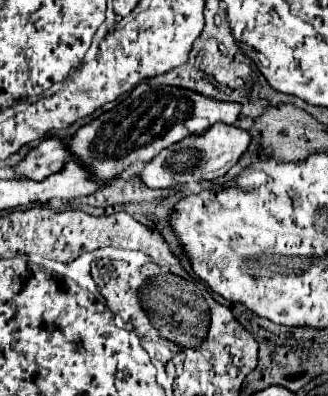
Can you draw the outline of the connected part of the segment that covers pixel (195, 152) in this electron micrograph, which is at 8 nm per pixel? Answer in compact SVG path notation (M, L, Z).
M215 124L201 136L187 136L181 142L161 150L151 162L143 166L143 170L137 174L141 182L153 190L173 188L177 184L189 184L199 180L217 180L225 176L225 172L237 164L239 156L249 146L249 134L237 126L227 124Z

